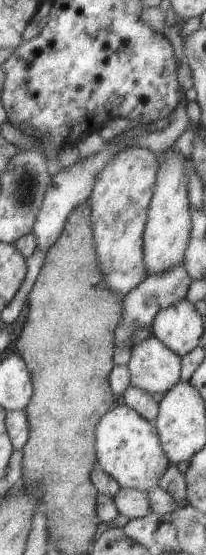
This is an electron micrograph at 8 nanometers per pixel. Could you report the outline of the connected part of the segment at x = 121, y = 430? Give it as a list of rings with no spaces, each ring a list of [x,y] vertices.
[[[113,406],[99,418],[94,429],[97,467],[115,479],[119,487],[151,491],[170,463],[161,449],[157,432],[153,424],[131,407]]]

